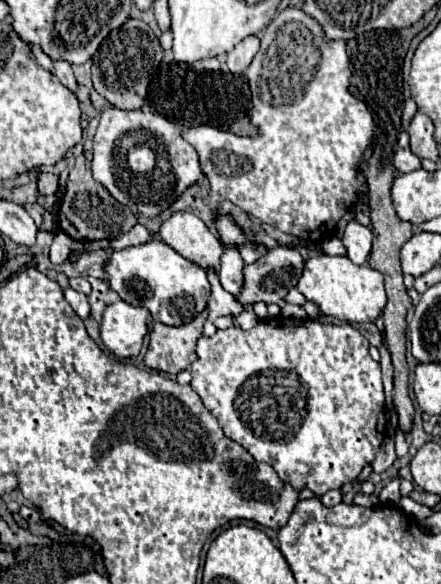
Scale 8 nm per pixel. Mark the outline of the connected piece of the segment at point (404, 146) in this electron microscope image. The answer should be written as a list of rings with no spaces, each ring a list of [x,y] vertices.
[[[400,133],[400,137],[398,137],[398,151],[394,155],[394,167],[400,173],[410,173],[412,169],[420,167],[420,159],[410,151],[408,133]]]

